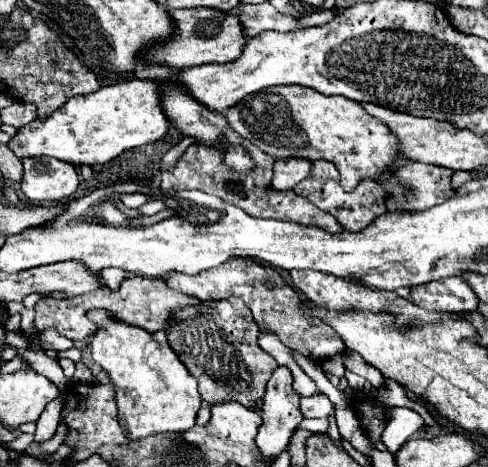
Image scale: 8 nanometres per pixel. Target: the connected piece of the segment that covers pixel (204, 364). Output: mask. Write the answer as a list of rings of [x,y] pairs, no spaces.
[[[241,299],[201,301],[199,305],[179,307],[171,311],[165,333],[175,355],[197,379],[203,401],[237,401],[253,409],[257,399],[265,395],[267,379],[275,371],[277,361],[259,347],[259,327]]]

